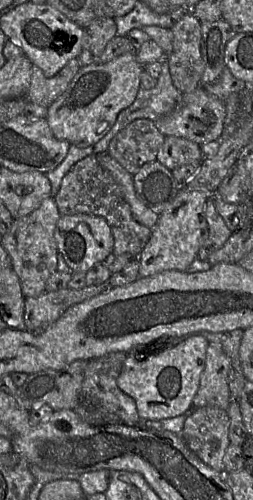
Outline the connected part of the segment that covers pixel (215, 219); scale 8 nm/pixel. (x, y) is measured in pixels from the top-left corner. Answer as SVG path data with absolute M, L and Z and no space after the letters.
M214 194L206 201L205 216L209 233L197 256L202 261L208 261L209 256L220 249L233 233L216 209Z

